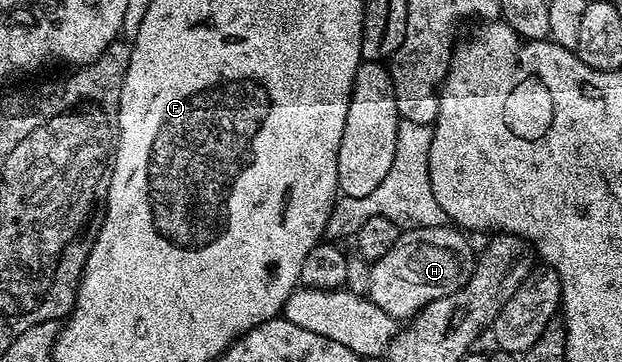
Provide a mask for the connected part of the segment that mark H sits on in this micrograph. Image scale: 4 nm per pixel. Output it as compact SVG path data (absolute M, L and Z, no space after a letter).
M450 225L403 230L396 245L384 257L373 260L368 298L393 319L406 321L422 311L424 305L456 293L472 277L476 262L475 248L470 248L465 237Z

